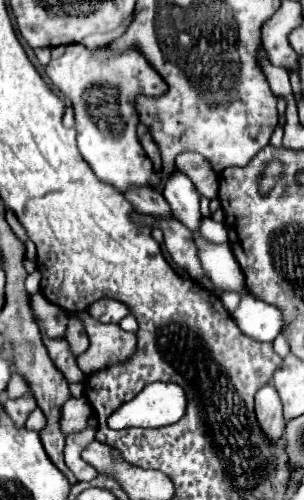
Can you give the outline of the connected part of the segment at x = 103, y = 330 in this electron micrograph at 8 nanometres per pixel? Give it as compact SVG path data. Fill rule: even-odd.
M78 312L90 336L86 354L78 356L78 366L84 374L94 374L106 366L122 364L136 352L136 334L124 332L118 324L102 324L88 312Z

